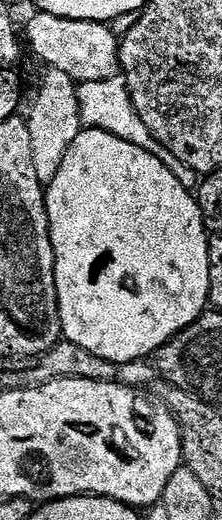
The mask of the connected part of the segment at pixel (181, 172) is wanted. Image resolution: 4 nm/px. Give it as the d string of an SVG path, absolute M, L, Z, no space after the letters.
M119 74L100 82L79 83L78 101L80 102L82 123L85 127L99 128L108 134L116 134L116 138L124 138L124 142L132 142L136 146L148 150L148 154L160 158L160 162L164 162L164 166L168 166L168 170L172 170L172 174L176 174L180 186L191 190L197 189L200 174L196 170L184 166L184 162L180 162L180 158L176 158L176 154L172 154L167 148L160 146L160 142L156 142L156 138L148 130L148 126L144 126L144 122L140 122L140 114L136 114L136 110L132 106L130 91L126 89L125 76Z

